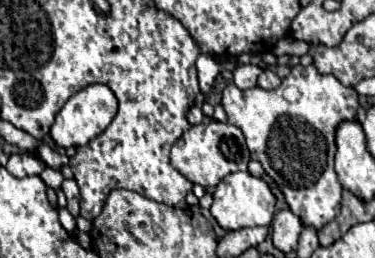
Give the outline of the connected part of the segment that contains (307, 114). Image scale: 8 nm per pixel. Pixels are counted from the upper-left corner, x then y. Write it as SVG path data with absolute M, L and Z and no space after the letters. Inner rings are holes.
M312 64L294 66L290 74L282 80L276 90L264 90L254 86L250 90L240 90L234 84L228 84L222 92L222 106L226 110L228 122L238 126L246 138L250 158L258 160L266 174L276 182L288 208L302 220L304 226L320 230L324 224L334 220L340 214L342 186L334 172L336 156L336 128L346 120L356 120L358 114L358 92L340 84L334 76L322 76Z

